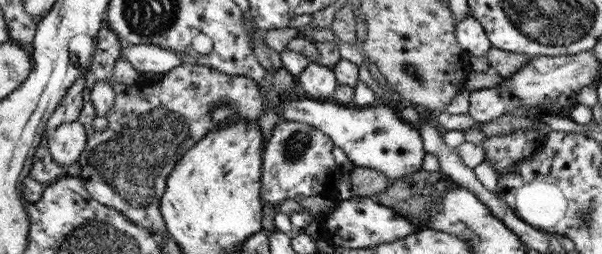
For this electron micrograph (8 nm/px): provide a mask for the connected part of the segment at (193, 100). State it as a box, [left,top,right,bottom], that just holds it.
[77,25,278,237]

